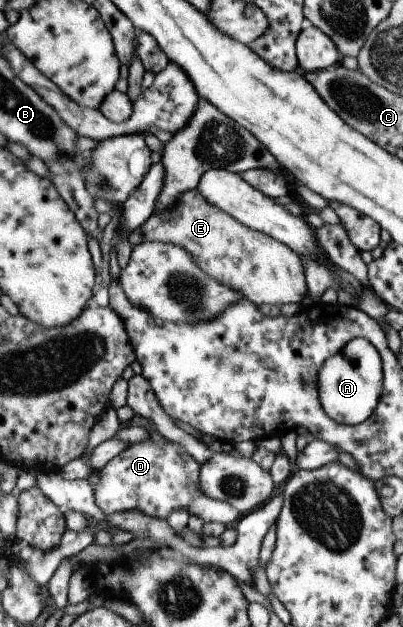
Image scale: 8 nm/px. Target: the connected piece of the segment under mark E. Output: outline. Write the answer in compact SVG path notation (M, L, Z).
M198 188L182 193L178 197L178 203L172 209L155 213L142 227L144 242L176 243L182 245L184 249L194 257L194 261L216 281L234 287L246 295L257 306L262 303L269 305L286 305L288 303L299 303L301 306L306 302L309 294L309 287L304 265L299 255L279 239L274 239L269 235L264 235L260 231L254 231L246 225L242 225L233 215L228 215L226 211L214 207L208 203Z

